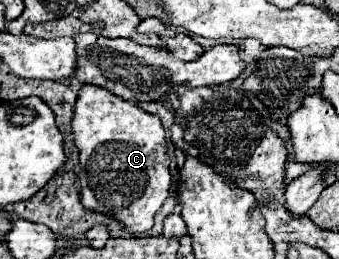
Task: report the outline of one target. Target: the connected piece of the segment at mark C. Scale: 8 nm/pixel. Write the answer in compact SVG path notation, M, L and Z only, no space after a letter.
M82 84L74 104L72 134L80 150L78 178L82 204L88 210L118 218L128 232L148 232L154 224L154 214L168 198L172 182L160 118L104 88Z

